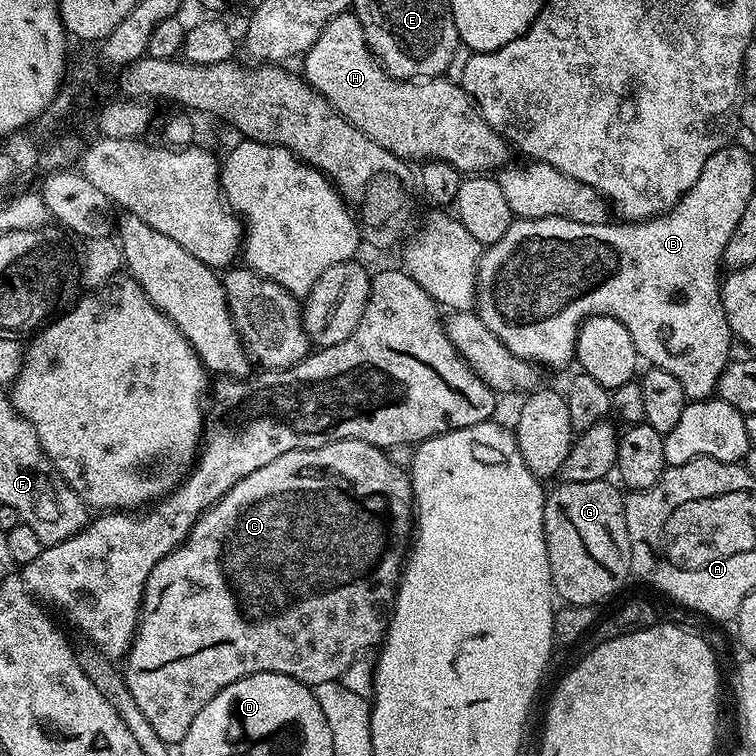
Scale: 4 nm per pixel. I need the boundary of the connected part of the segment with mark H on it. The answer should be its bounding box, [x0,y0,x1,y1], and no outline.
[302,11,509,174]

